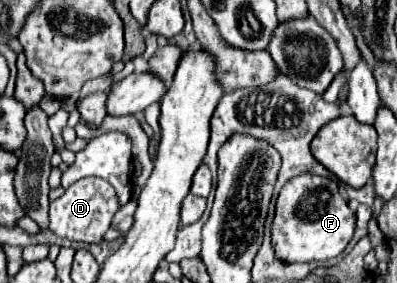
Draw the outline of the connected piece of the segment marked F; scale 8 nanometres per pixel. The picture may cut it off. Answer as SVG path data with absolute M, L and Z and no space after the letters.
M305 173L285 183L277 199L273 221L273 247L275 255L285 263L329 261L337 257L355 231L355 213L339 193L339 183L329 177Z

